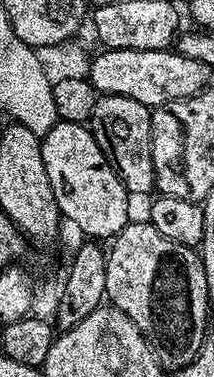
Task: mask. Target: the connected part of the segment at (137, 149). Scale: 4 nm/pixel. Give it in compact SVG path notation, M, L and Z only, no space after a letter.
M105 93L96 96L89 128L97 139L97 147L101 147L101 151L117 171L128 194L147 193L155 189L153 131L151 109L148 106L137 103L137 99L129 99L125 95Z

